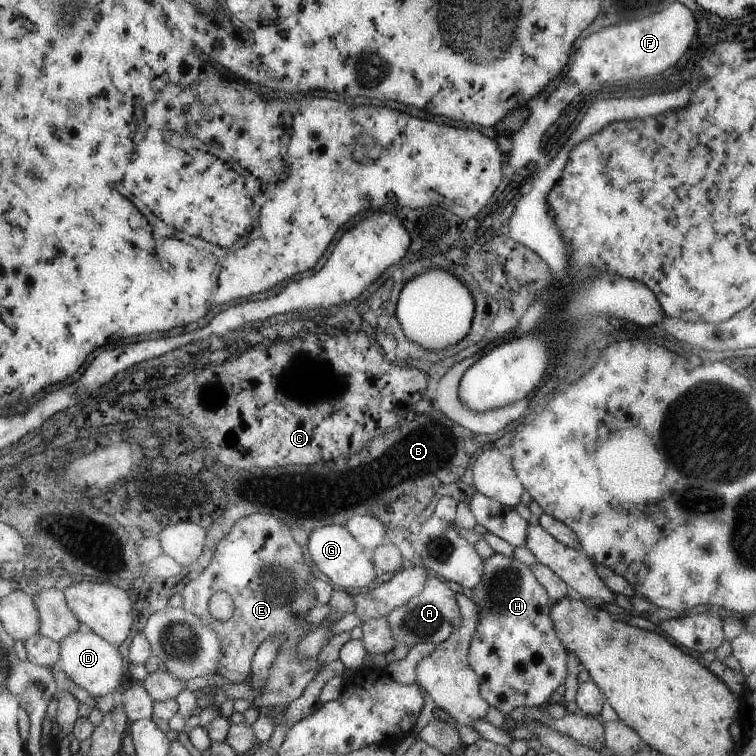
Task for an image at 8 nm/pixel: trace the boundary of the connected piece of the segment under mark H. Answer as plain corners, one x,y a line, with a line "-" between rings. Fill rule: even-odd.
493,552
489,558
483,560
483,578
477,586
471,588
471,592
469,600
477,606
479,620
469,641
467,664
479,680
481,698
489,706
497,708
503,714
504,720
513,728
513,720
509,720
511,710
515,707
546,706
551,694
558,686
563,685
567,676
565,648
555,636
555,630
549,618
551,600
543,586
535,580
528,566
521,564
512,556
497,552

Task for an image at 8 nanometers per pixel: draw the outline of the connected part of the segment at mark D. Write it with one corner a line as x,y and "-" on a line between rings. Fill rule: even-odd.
75,630
59,640
59,668
61,672
74,682
79,688
86,690
91,696
105,696
120,687
123,681
123,666
126,663
122,659
121,652
117,651
115,645
105,642
91,630

